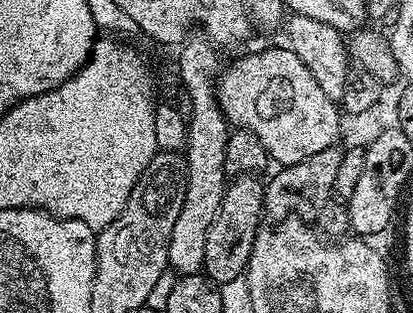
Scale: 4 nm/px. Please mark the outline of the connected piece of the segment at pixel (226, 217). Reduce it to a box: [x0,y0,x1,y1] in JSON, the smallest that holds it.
[202,175,265,286]

